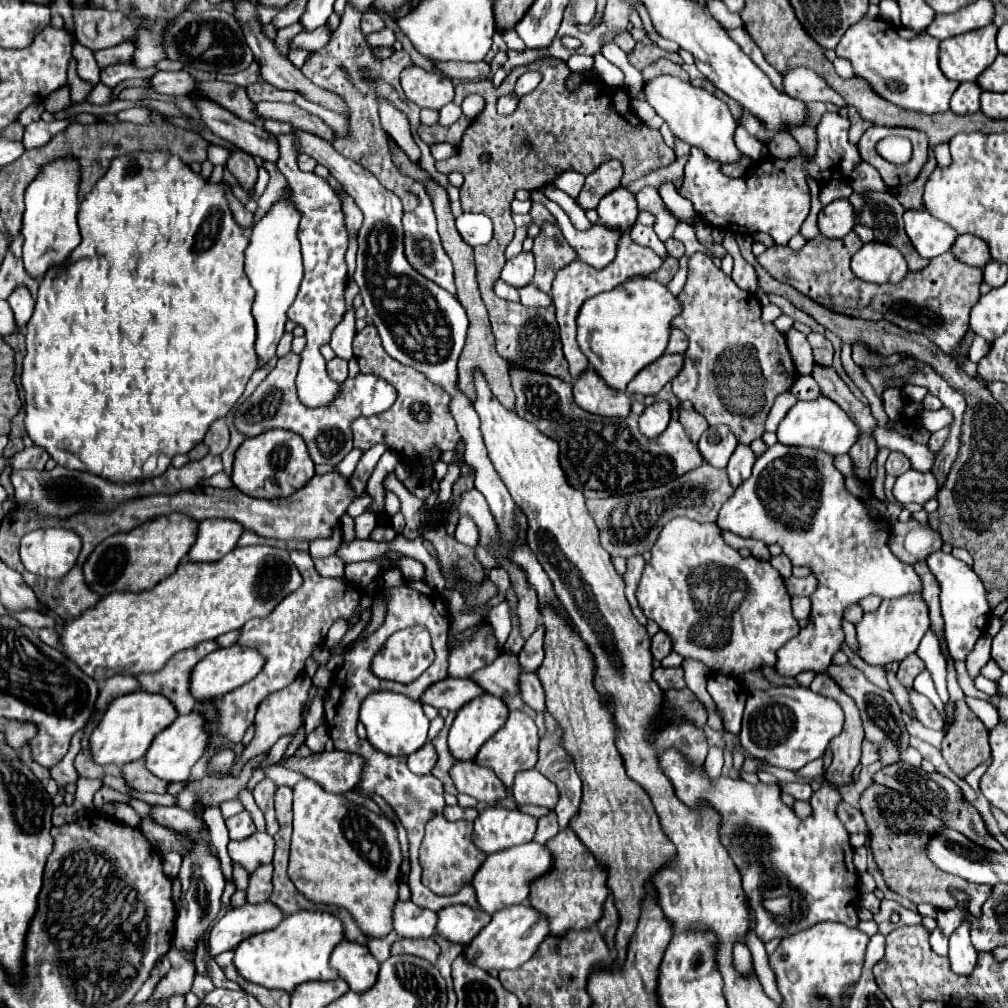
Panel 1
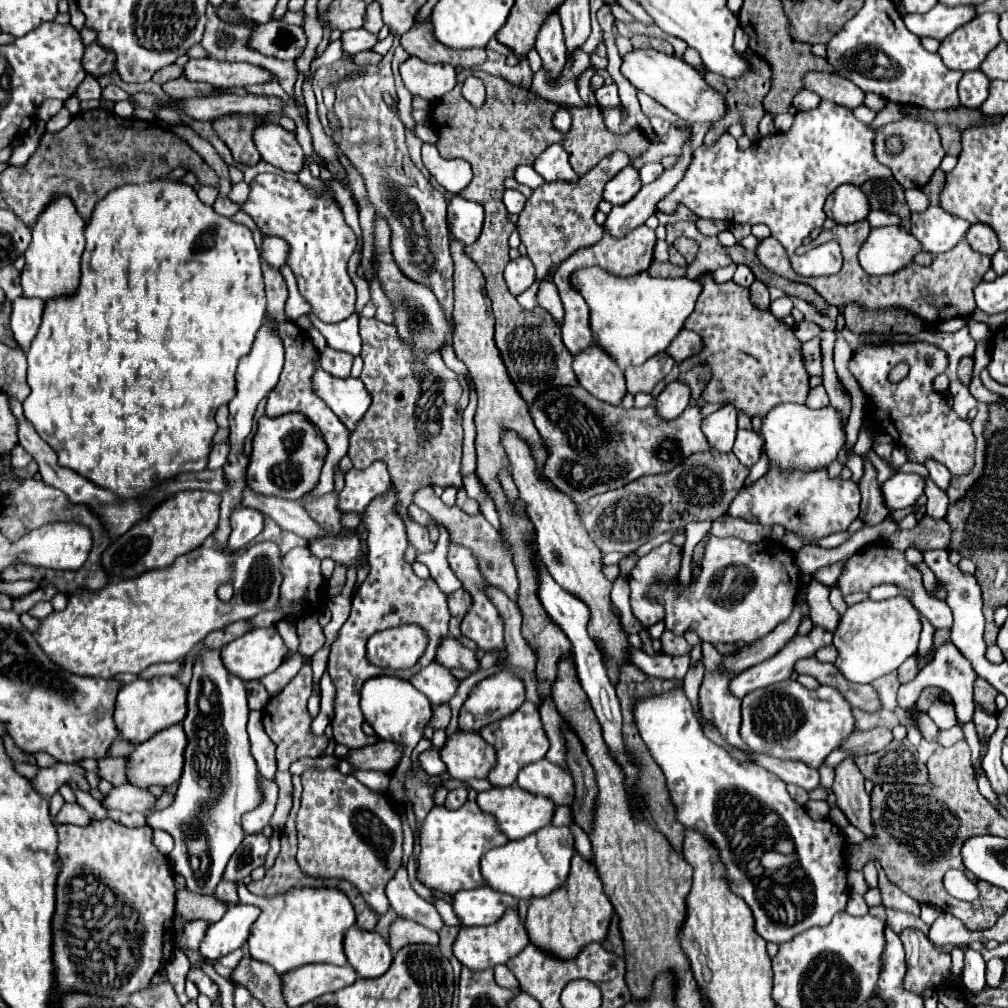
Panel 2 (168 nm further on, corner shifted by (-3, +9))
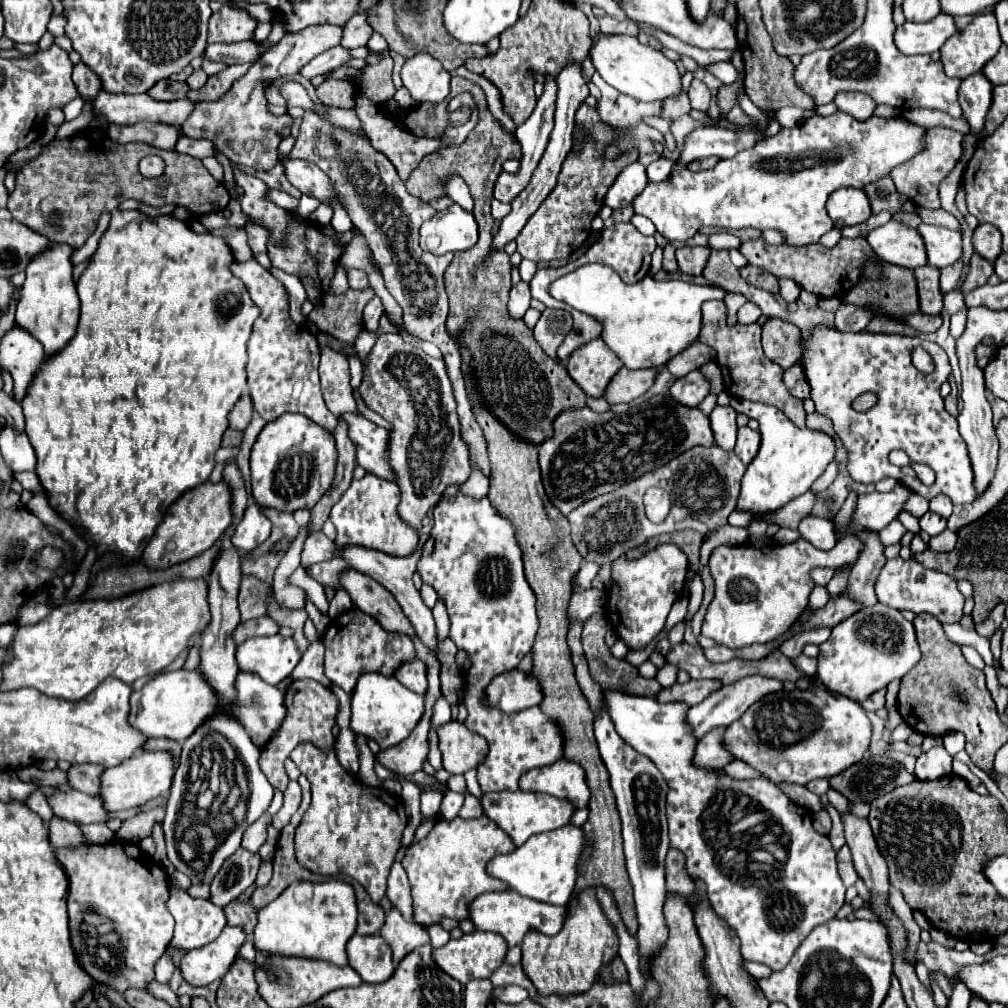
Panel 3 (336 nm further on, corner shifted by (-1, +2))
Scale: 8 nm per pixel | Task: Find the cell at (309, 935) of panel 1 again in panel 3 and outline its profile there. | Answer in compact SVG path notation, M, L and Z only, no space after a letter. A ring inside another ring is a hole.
M336 879L314 883L314 895L304 903L296 901L294 887L296 883L286 887L278 899L258 911L258 925L254 929L256 949L280 955L326 959L334 965L348 965L346 943L356 933L358 919L356 895L352 885Z

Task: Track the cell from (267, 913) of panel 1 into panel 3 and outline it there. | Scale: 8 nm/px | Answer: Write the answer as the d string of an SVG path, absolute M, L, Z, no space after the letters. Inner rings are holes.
M226 925L222 935L198 949L188 951L180 959L180 973L184 981L192 987L204 987L216 979L222 979L238 957L238 949L246 941L246 933L240 927L230 927Z

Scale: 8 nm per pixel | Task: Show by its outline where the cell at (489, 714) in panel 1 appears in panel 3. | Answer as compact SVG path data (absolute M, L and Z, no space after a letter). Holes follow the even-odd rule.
M510 669L492 679L486 689L486 703L506 711L516 713L534 707L542 701L542 687L532 673L520 669Z

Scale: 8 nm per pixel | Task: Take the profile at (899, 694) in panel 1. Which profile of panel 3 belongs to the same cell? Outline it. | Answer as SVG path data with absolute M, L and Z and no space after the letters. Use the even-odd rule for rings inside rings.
M942 745L922 753L916 761L916 779L920 781L932 781L940 779L944 775L952 773L952 757L946 753Z

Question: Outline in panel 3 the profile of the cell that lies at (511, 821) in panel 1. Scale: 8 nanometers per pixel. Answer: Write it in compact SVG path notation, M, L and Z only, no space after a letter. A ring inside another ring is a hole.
M498 791L498 793L484 793L482 797L482 807L484 807L484 813L486 817L490 817L494 823L498 823L498 827L502 827L502 831L506 831L512 839L514 839L514 845L520 847L522 843L526 843L532 835L538 835L538 833L546 833L546 831L554 831L558 827L564 827L570 823L570 817L574 813L574 805L566 799L556 799L552 795L546 795L546 793L528 793L528 791Z

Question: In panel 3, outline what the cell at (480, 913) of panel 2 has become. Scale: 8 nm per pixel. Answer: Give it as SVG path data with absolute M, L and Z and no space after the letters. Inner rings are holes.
M516 891L484 893L470 907L470 917L472 917L476 929L502 935L508 943L508 949L522 945L522 939L528 931L538 931L538 933L544 933L544 935L556 935L562 929L566 913L568 913L566 905L556 907L556 905L550 905L550 903L534 901L534 899L528 899L528 897L522 897Z

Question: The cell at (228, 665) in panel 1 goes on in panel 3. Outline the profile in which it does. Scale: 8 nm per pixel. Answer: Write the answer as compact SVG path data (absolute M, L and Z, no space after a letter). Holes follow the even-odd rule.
M272 635L244 641L238 645L236 659L240 671L254 671L266 683L278 685L292 675L302 653L292 637Z

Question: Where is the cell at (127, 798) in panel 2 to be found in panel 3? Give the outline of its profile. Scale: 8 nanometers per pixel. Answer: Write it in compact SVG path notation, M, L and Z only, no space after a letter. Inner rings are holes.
M74 789L48 795L48 805L52 807L54 817L72 821L78 825L100 823L106 817L98 795L82 795L80 791L74 791Z

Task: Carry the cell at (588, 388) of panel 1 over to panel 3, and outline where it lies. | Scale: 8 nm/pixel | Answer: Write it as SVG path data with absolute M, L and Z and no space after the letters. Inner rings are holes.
M602 337L578 347L568 359L568 373L588 397L602 397L612 375L622 369L620 357L610 351Z

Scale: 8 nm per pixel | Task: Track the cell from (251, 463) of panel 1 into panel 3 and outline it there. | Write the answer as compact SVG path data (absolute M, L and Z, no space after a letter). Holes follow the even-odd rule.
M286 413L266 423L250 455L254 501L260 507L272 507L286 513L312 509L332 487L336 457L338 455L332 433L304 415Z

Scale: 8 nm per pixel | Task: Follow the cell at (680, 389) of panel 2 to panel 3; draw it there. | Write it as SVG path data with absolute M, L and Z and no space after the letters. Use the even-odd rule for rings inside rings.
M690 371L688 375L676 379L670 389L670 395L686 407L696 407L708 393L710 381L700 371Z

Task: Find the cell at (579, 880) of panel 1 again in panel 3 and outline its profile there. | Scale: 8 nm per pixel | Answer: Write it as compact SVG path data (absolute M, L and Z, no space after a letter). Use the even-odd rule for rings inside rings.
M582 891L578 899L572 899L568 903L568 917L558 935L546 937L538 935L538 931L526 935L522 943L520 965L540 995L570 997L588 991L594 985L596 977L600 975L602 965L608 965L616 957L618 957L618 935L614 925L602 911L594 891Z

